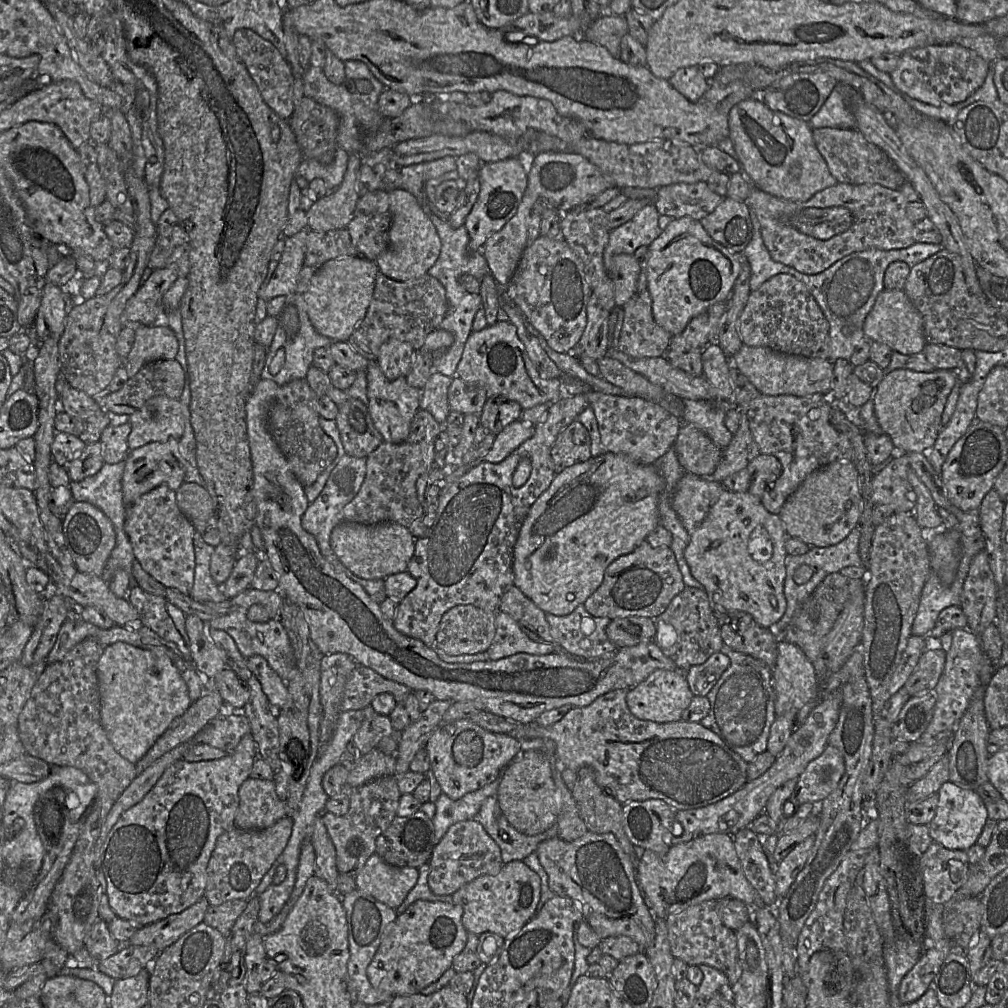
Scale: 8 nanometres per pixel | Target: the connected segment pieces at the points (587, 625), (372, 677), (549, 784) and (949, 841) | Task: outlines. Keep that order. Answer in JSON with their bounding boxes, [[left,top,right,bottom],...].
[[546,604,617,658],[340,665,410,711],[496,750,557,836],[929,781,988,850]]

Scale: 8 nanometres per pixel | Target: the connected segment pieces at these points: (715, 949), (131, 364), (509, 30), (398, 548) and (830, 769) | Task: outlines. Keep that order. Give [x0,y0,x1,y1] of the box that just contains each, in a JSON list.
[[665,900,742,986],[124,325,178,378],[503,12,581,42],[330,521,415,579],[783,744,845,818]]

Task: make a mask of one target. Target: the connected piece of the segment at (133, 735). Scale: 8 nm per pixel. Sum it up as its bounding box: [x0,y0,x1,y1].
[97,642,191,764]

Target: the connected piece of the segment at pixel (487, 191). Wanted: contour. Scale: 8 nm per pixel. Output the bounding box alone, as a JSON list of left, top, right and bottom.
[465,158,528,251]

